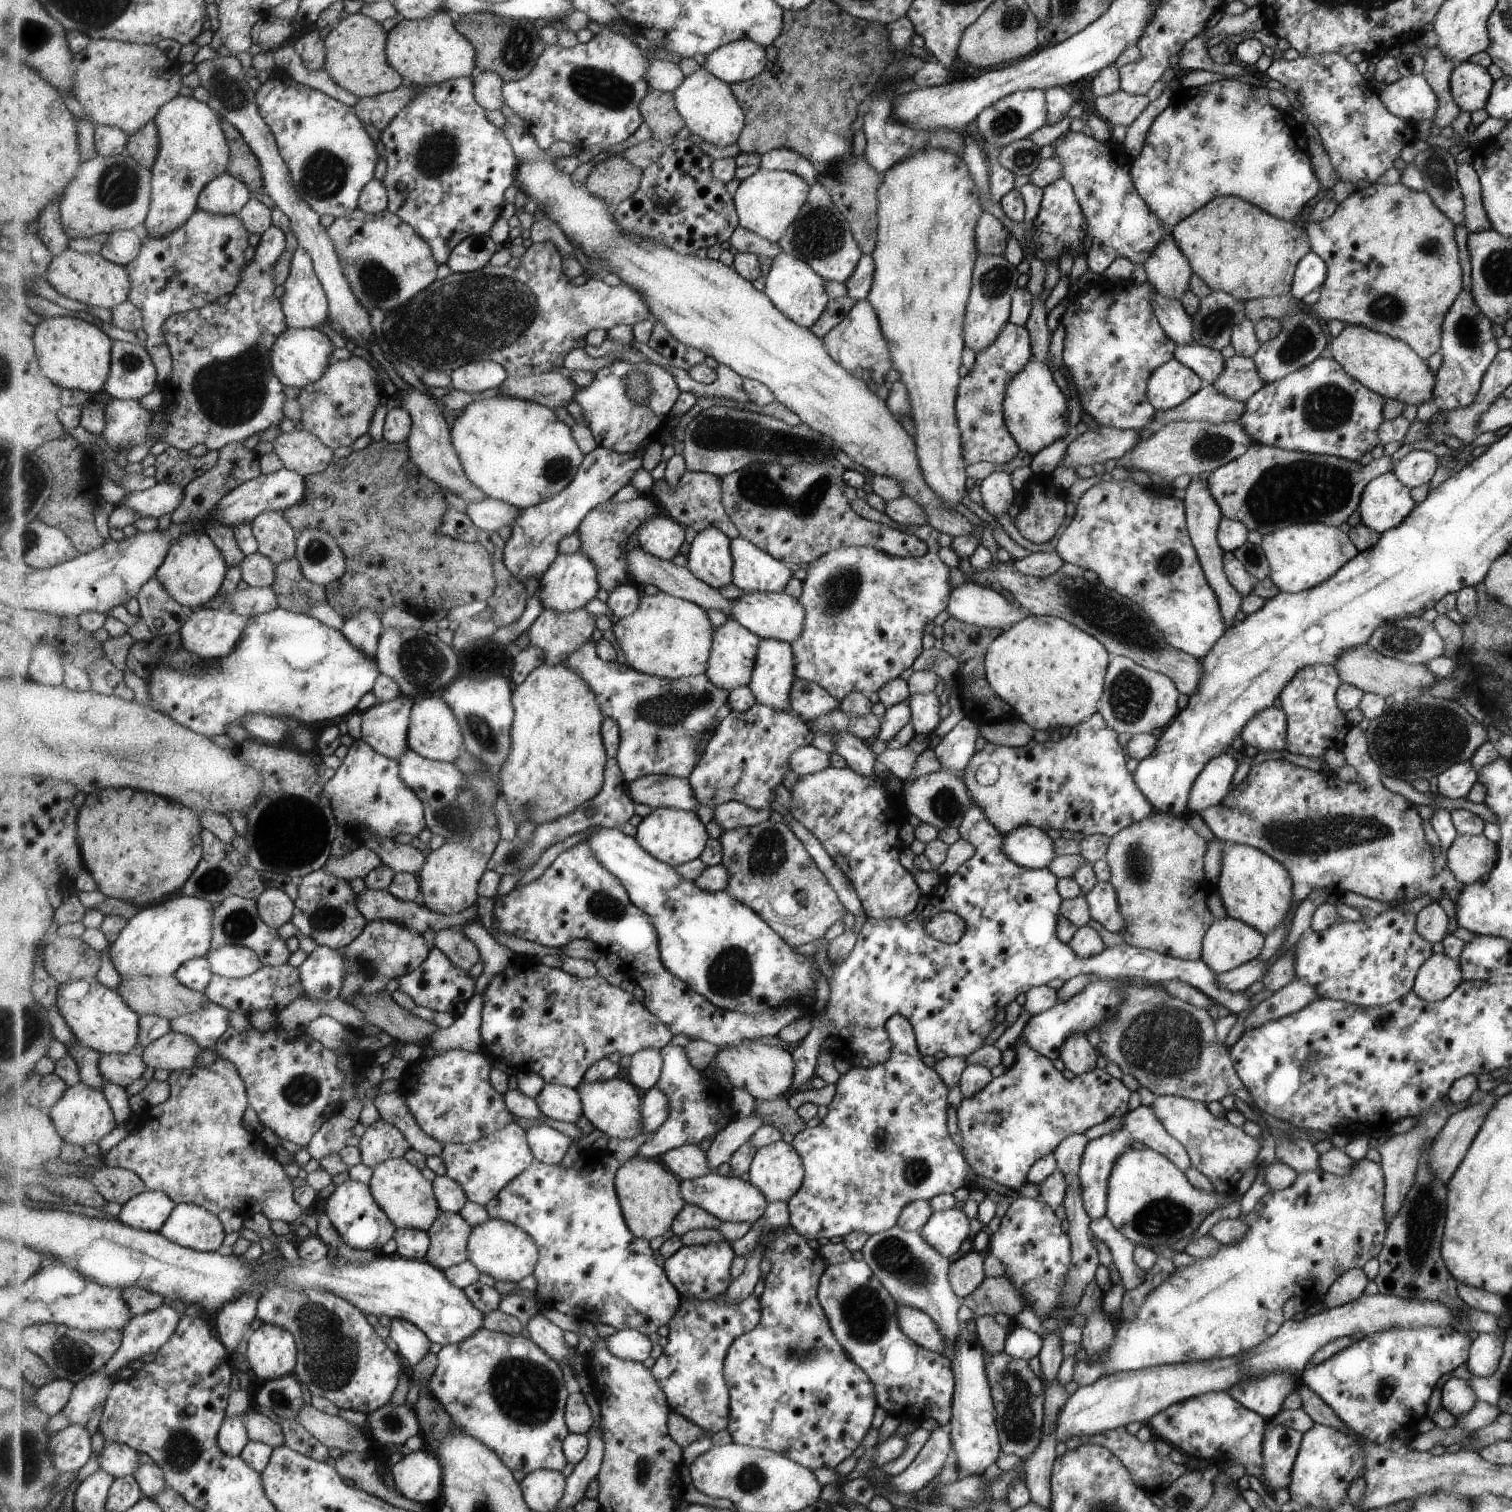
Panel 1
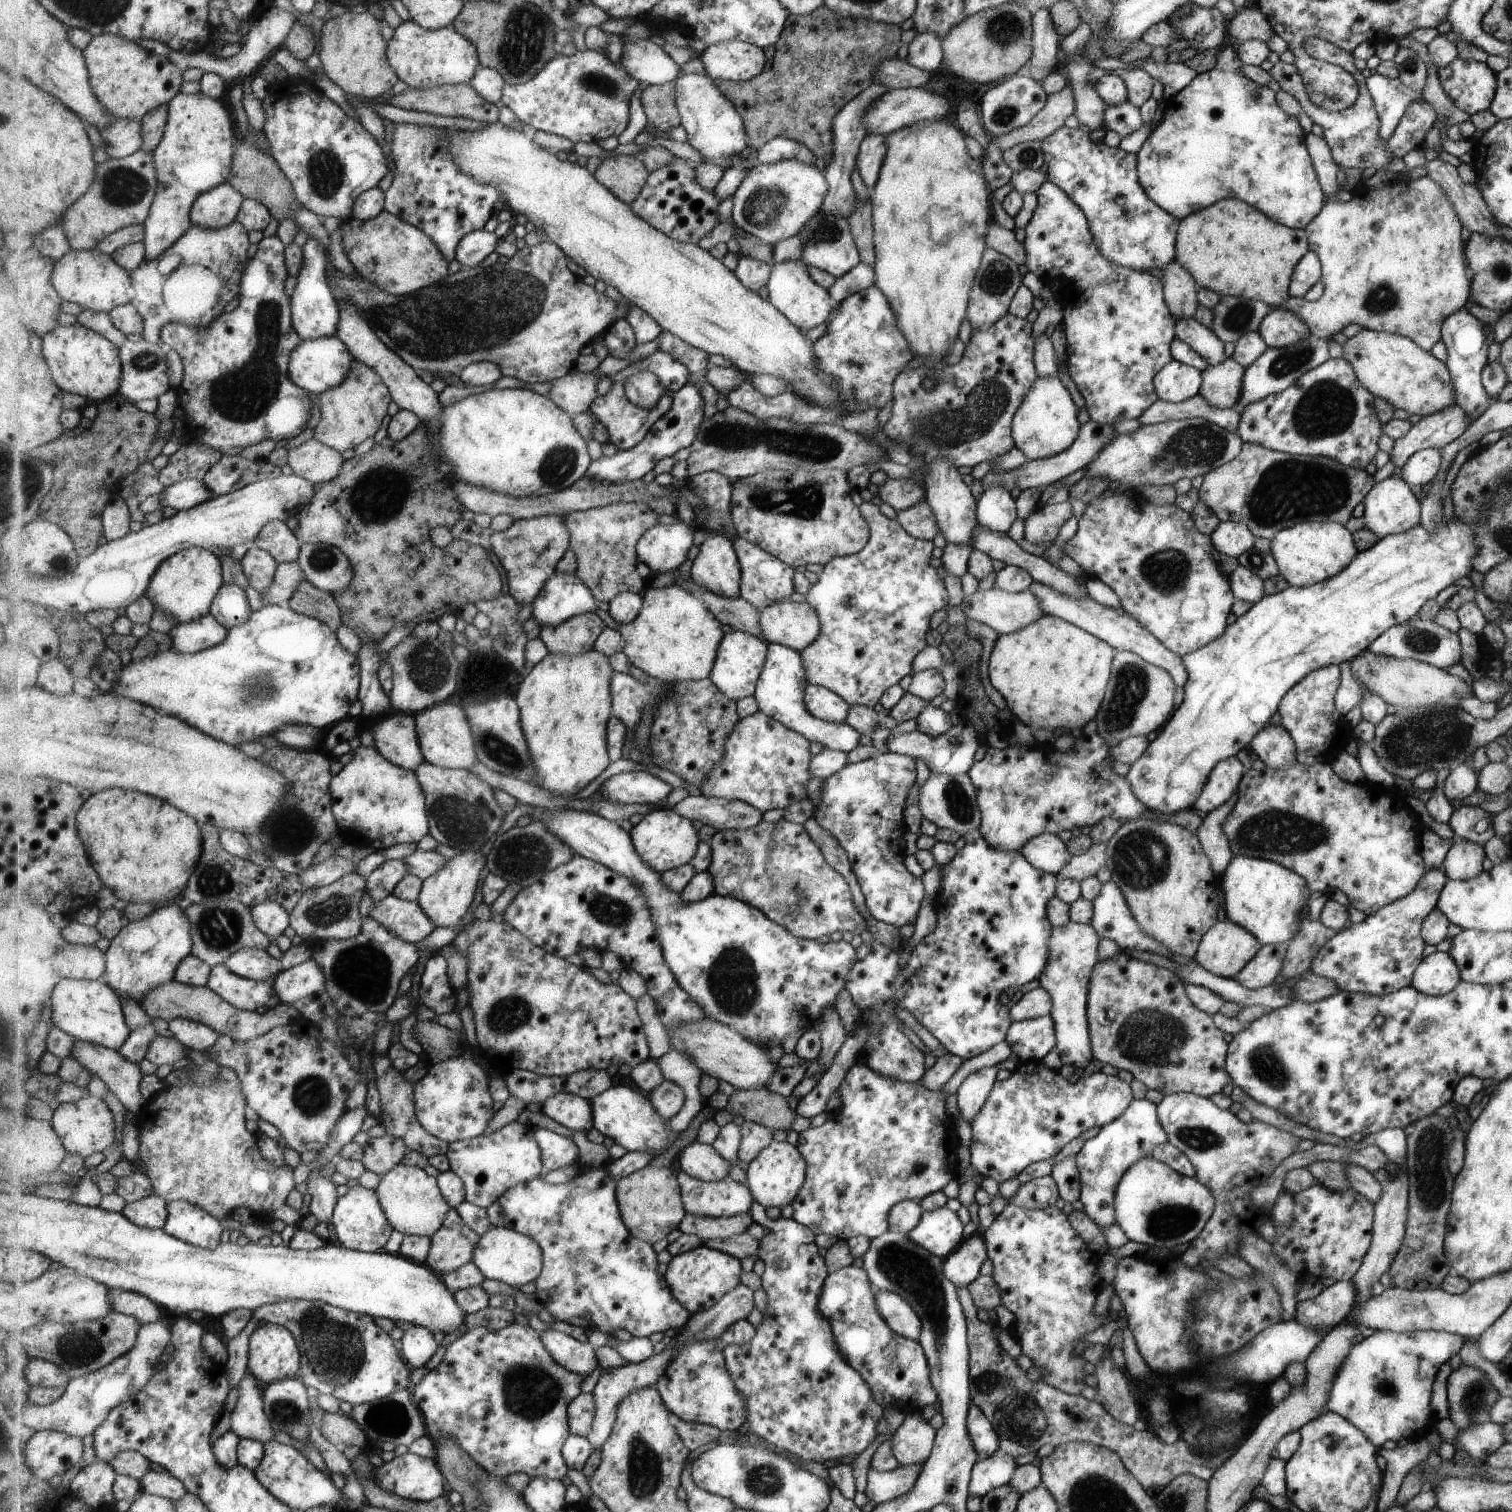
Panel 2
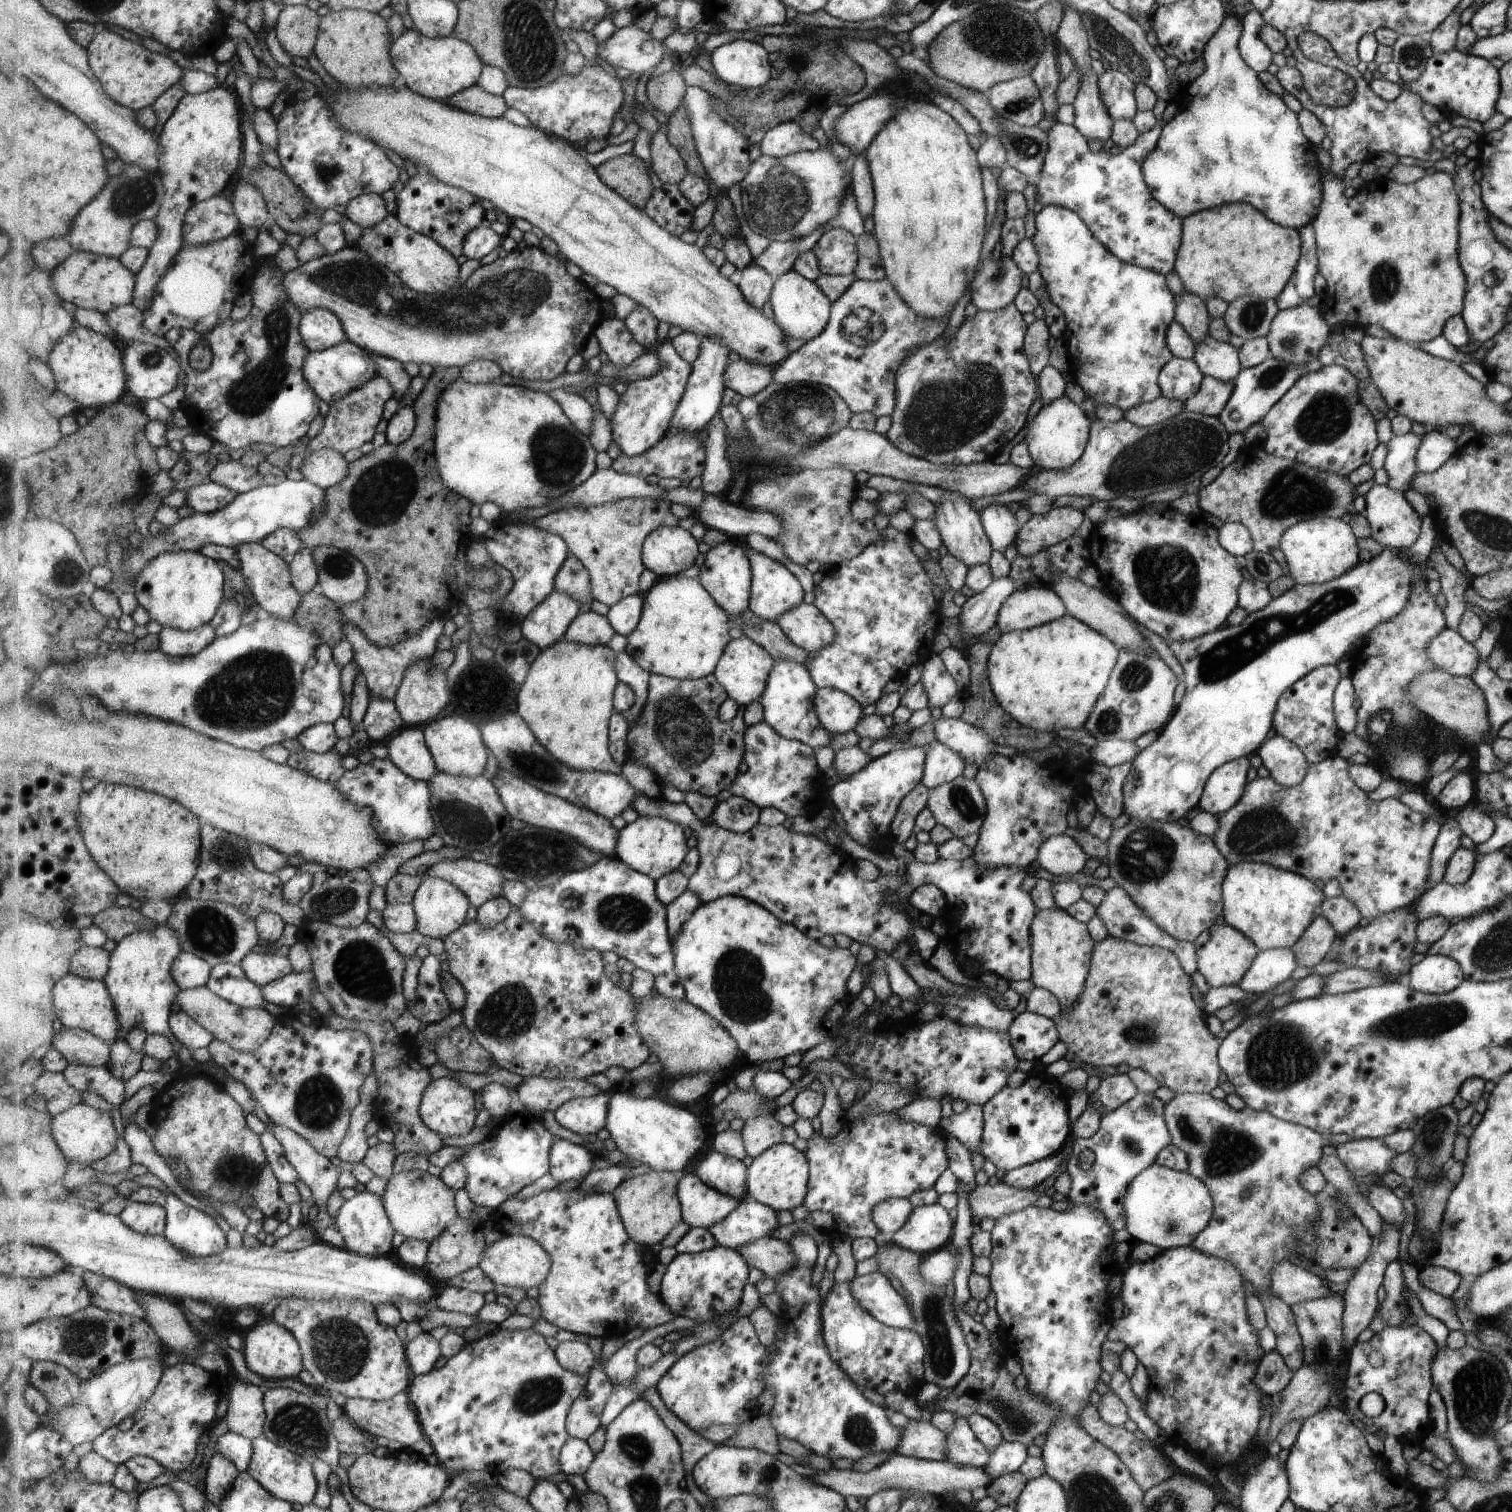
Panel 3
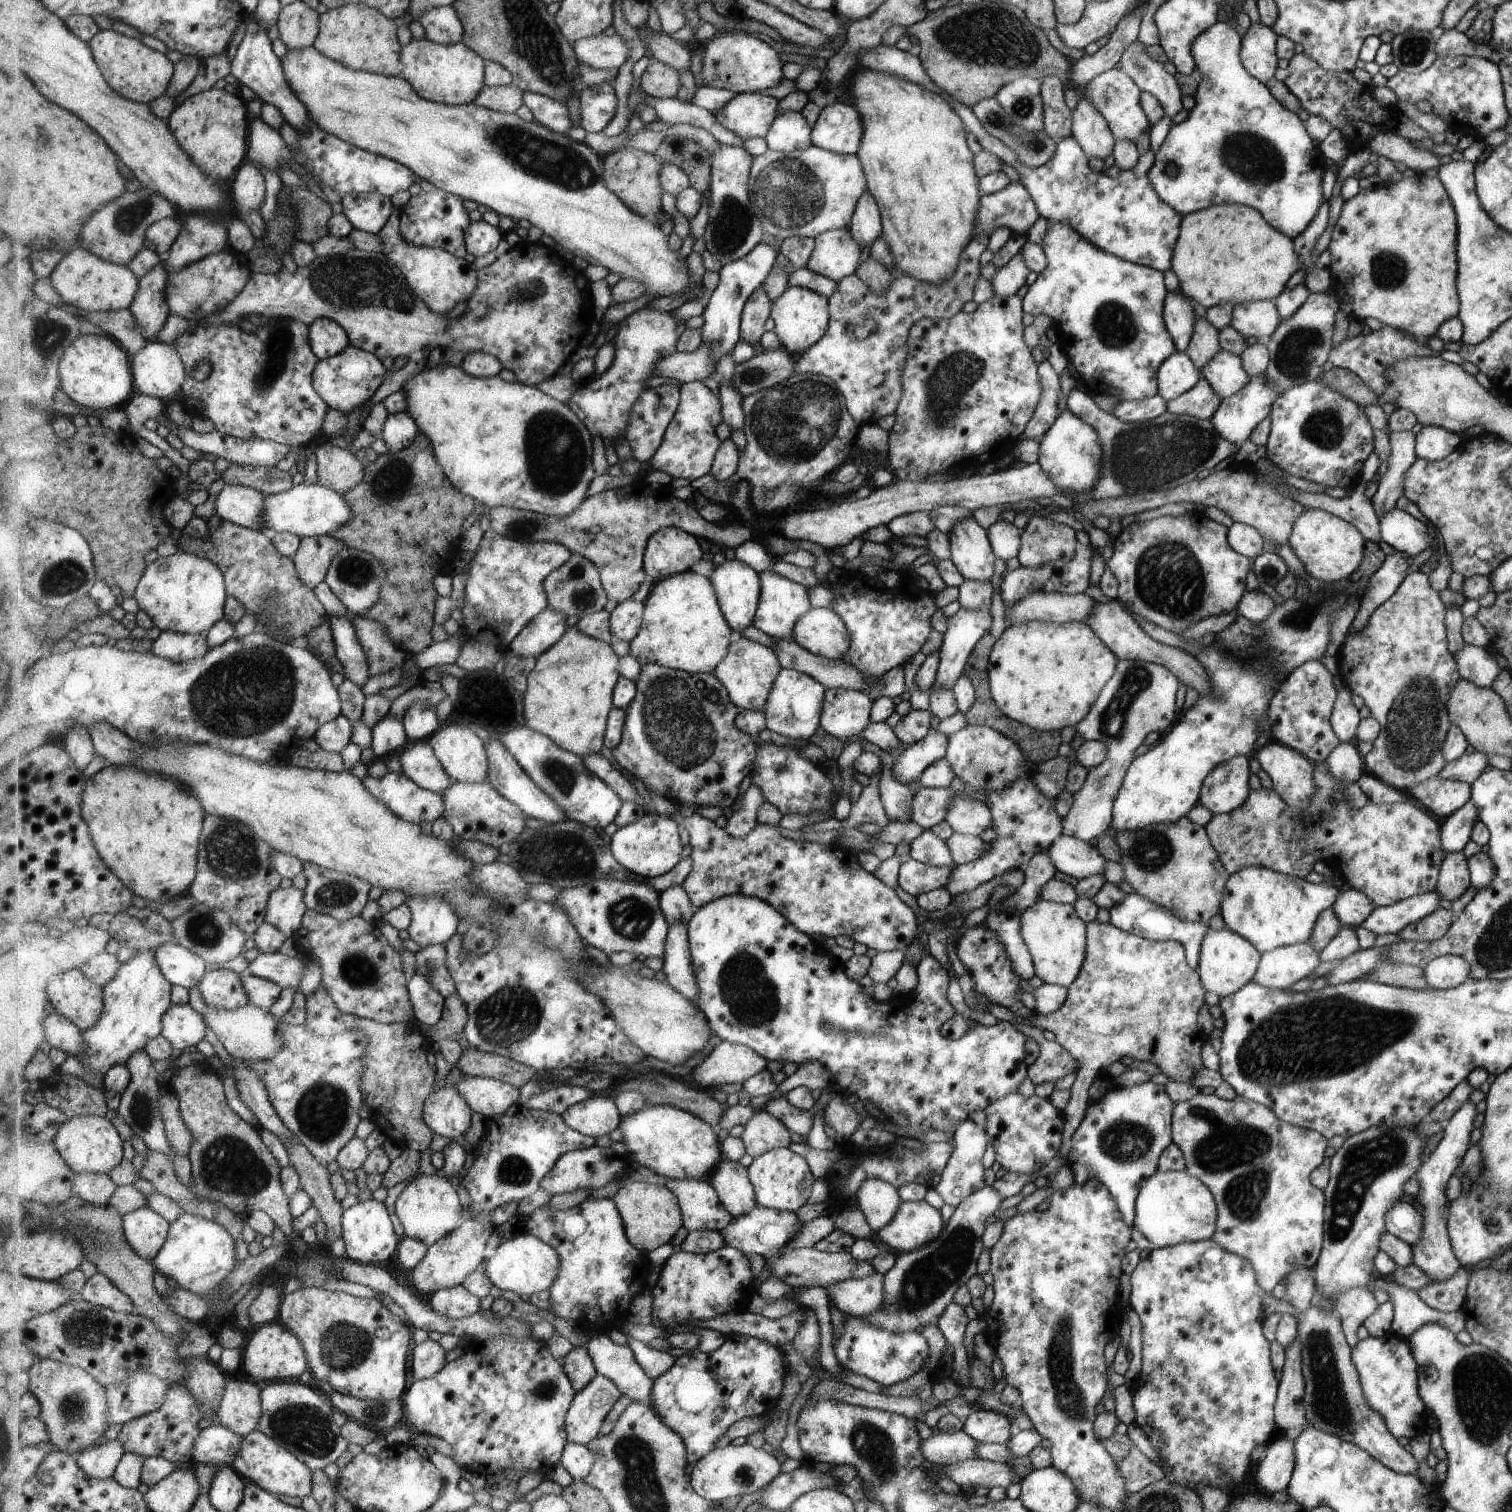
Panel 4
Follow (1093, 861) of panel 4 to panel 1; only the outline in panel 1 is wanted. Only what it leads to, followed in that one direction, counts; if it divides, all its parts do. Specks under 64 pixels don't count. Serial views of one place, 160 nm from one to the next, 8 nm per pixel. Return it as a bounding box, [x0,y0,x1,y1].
[1002,825,1056,869]

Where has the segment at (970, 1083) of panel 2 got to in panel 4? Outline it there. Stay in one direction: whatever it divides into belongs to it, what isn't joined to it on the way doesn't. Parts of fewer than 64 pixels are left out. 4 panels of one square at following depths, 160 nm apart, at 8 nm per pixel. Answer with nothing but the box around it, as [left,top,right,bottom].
[925,1119,986,1207]

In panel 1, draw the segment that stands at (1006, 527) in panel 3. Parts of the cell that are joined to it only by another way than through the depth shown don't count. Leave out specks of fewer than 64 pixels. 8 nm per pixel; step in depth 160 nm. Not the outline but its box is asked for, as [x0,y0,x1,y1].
[978,469,1015,518]

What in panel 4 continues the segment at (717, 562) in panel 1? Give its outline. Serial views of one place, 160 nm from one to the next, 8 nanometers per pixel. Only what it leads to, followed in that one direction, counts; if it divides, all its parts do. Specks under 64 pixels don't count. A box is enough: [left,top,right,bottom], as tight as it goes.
[709,560,762,633]

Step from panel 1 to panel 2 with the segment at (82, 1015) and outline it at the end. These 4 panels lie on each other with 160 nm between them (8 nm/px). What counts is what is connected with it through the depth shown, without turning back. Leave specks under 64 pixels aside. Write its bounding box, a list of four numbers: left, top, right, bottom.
[50,977,132,1051]

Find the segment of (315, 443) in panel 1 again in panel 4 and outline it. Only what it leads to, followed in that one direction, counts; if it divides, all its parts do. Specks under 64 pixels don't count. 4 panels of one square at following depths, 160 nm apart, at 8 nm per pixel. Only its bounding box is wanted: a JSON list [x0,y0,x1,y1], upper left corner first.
[315,441,365,493]

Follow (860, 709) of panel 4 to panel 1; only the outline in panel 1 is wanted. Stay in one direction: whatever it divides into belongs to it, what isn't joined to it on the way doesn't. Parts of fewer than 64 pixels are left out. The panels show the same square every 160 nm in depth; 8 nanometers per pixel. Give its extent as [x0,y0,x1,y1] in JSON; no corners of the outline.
[791,677,840,721]

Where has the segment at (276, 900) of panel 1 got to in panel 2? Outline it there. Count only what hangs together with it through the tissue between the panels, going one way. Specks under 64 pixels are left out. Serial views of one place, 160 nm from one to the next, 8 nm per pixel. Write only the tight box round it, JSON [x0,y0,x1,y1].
[252,901,290,940]

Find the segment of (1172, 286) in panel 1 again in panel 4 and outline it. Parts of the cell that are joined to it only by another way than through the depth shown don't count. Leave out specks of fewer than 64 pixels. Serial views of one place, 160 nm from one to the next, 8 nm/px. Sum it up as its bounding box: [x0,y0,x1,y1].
[1184,317,1220,372]

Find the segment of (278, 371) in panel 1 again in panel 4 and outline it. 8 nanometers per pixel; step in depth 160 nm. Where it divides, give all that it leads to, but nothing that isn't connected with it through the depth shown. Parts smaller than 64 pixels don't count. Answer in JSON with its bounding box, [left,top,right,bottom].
[314,345,388,414]

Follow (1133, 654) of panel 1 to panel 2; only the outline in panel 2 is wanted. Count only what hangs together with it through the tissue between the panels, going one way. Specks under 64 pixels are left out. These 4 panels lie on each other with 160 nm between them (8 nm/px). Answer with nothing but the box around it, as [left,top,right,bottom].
[1027,580,1188,686]

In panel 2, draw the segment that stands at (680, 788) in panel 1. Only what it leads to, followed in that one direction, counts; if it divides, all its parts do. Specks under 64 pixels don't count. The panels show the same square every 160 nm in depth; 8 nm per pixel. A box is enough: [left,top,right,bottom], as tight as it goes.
[601,771,673,804]

